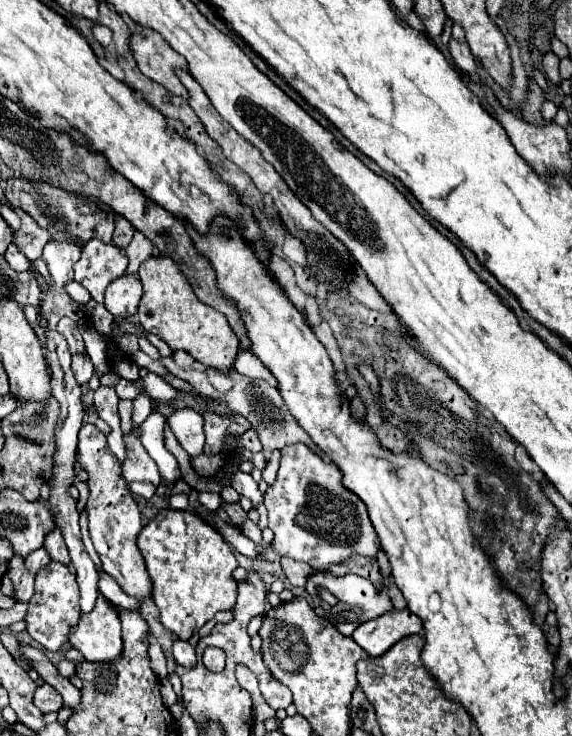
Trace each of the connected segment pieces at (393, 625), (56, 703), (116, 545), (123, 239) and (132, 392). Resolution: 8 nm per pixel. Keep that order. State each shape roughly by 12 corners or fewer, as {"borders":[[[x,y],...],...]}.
{"borders":[[[409,609],[361,623],[353,639],[379,657],[399,639],[419,633]],[[47,683],[39,685],[33,703],[43,711],[63,707],[61,693]],[[79,433],[89,533],[103,569],[139,603],[151,579],[141,513],[105,435]],[[115,217],[113,245],[125,249],[133,239],[133,225]],[[121,379],[115,385],[119,399],[135,399],[135,381]]]}

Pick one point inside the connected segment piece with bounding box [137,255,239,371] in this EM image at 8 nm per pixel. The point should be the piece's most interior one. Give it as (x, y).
(168, 308)

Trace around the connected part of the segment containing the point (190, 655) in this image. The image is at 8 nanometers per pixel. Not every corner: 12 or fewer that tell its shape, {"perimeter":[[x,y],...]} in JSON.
{"perimeter":[[187,641],[173,643],[173,657],[183,667],[195,665],[195,649]]}

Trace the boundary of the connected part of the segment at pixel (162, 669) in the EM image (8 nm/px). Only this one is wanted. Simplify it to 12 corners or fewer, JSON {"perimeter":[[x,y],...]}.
{"perimeter":[[149,639],[151,669],[159,679],[167,677],[167,659],[157,641]]}

